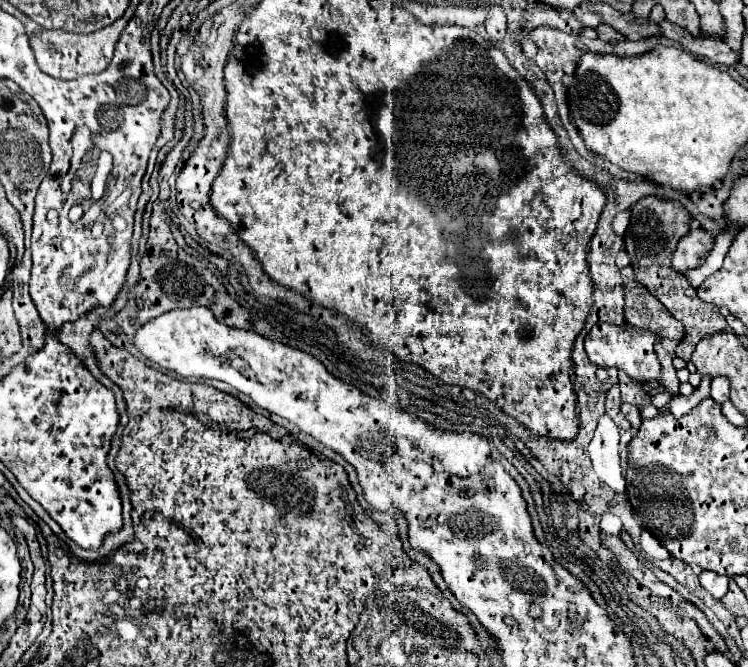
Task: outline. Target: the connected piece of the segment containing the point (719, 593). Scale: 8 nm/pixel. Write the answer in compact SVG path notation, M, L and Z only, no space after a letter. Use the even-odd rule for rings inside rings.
M703 570L701 576L699 576L699 582L701 586L715 598L715 600L721 600L727 592L727 582L729 578L727 576L721 576L721 574L715 574L711 570Z

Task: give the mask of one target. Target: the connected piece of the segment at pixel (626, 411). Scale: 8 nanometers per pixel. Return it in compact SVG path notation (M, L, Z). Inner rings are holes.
M621 404L621 412L623 412L623 416L631 422L631 426L635 426L635 428L641 426L641 416L639 416L639 408L637 408L637 406Z

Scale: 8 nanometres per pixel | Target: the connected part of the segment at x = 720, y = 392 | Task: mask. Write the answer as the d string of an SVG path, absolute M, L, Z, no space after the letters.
M718 376L712 379L710 385L710 397L718 404L722 404L729 399L730 386L729 381L724 376Z

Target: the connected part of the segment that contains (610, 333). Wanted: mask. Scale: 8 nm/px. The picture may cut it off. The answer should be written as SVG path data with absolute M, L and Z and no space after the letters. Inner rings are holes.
M595 324L585 336L585 352L589 360L601 368L611 366L623 370L635 382L651 382L661 376L661 362L655 352L655 342L659 336L651 330L635 328L635 326L613 326L613 324Z

